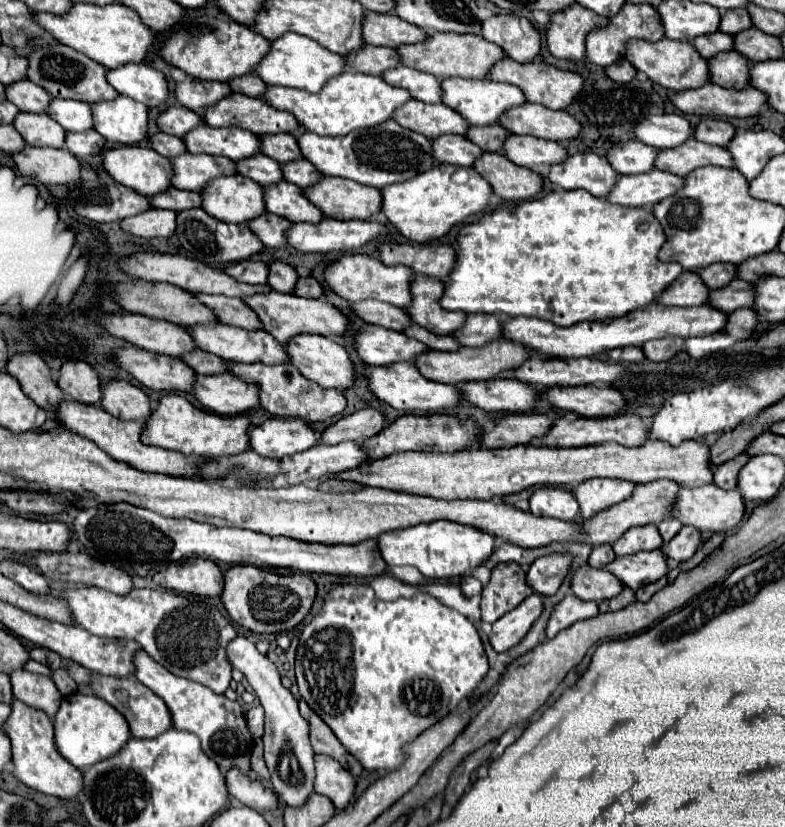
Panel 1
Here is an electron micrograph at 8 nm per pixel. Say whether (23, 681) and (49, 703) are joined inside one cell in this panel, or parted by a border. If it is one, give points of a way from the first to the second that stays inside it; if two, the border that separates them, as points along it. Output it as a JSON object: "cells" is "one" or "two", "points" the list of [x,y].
{"cells":"one","points":[[23,695]]}

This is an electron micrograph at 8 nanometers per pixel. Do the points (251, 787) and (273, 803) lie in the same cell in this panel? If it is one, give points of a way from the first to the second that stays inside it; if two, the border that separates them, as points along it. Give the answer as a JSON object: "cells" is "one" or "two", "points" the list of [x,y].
{"cells":"one","points":[[260,798]]}

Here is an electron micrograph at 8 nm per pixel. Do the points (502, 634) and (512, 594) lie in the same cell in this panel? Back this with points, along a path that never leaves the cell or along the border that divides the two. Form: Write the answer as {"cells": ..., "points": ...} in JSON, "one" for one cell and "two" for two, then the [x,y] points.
{"cells":"two","points":[[493,625],[501,616],[519,606],[534,591]]}

